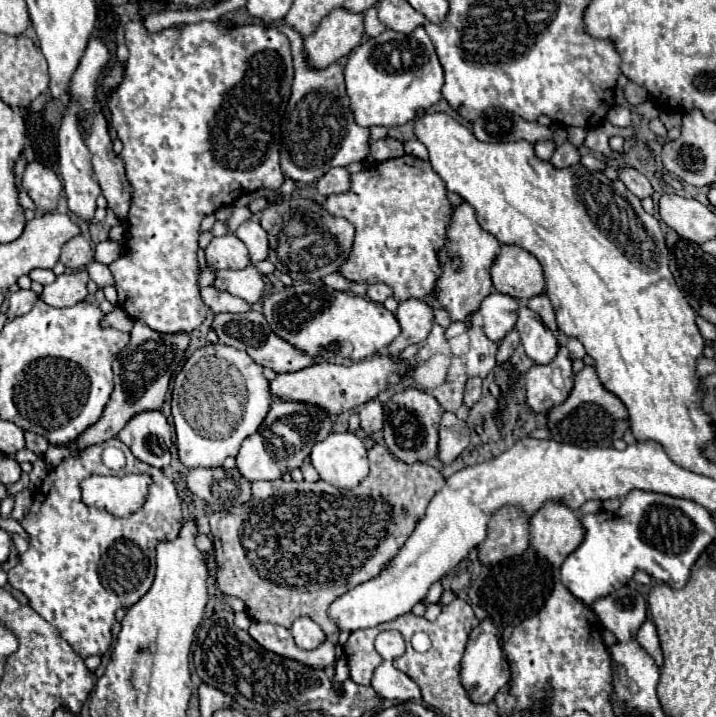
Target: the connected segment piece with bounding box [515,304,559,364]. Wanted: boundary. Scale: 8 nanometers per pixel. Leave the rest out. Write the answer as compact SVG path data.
M521 304L517 316L519 318L515 326L517 326L517 332L521 334L521 344L527 356L537 364L549 364L559 350L557 336L525 304Z

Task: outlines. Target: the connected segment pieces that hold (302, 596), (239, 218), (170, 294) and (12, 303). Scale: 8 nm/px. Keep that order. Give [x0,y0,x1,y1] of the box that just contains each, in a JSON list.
[[215,444,445,628],[227,207,253,232],[107,20,293,334],[5,290,39,320]]

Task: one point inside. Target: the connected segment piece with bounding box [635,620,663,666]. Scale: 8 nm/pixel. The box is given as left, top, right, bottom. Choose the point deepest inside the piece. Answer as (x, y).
(646, 635)

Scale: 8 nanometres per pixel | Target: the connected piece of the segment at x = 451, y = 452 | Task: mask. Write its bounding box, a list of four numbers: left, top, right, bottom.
[439,412,469,464]

